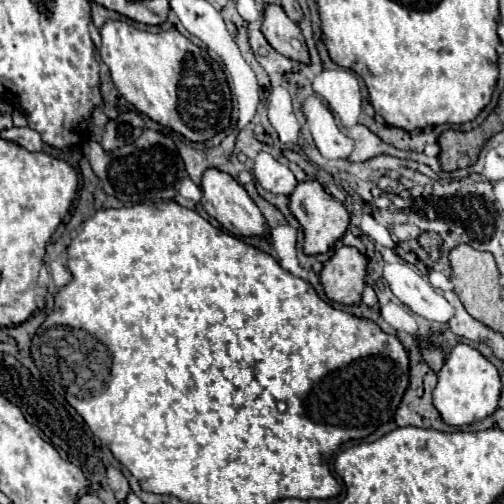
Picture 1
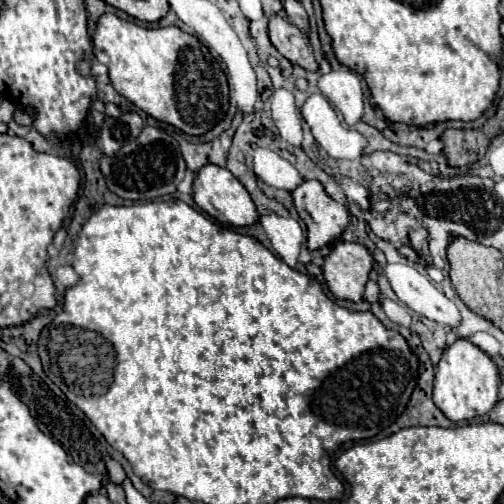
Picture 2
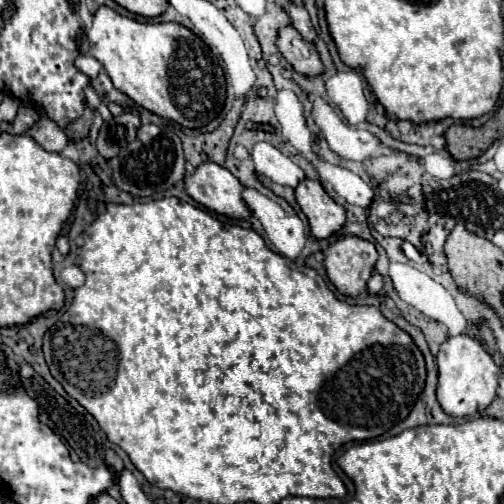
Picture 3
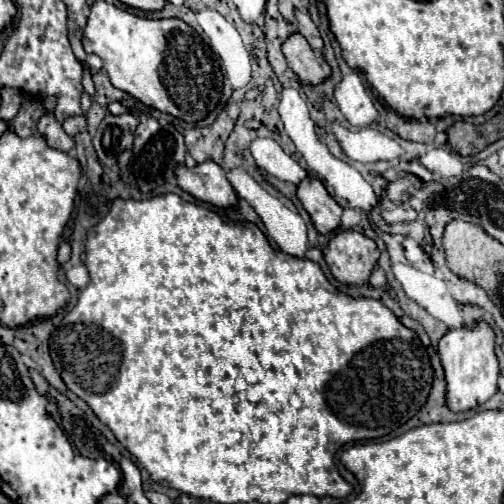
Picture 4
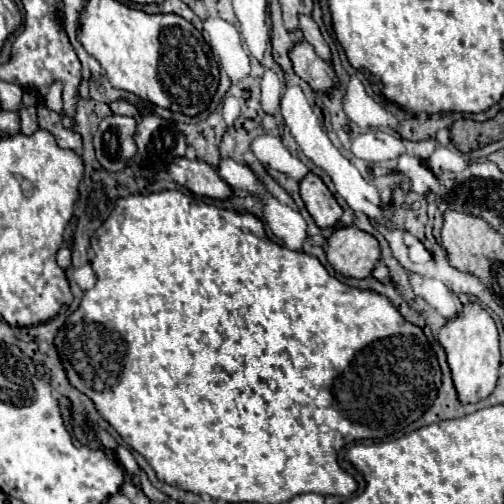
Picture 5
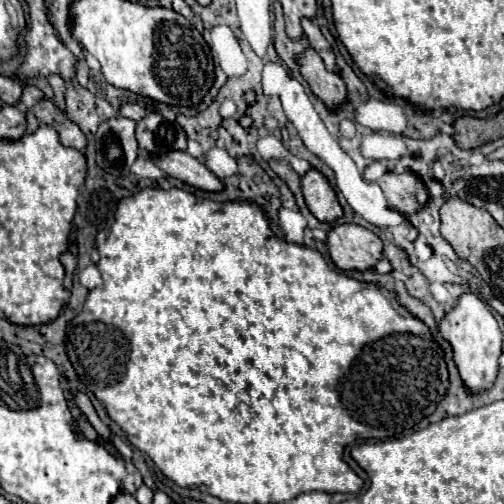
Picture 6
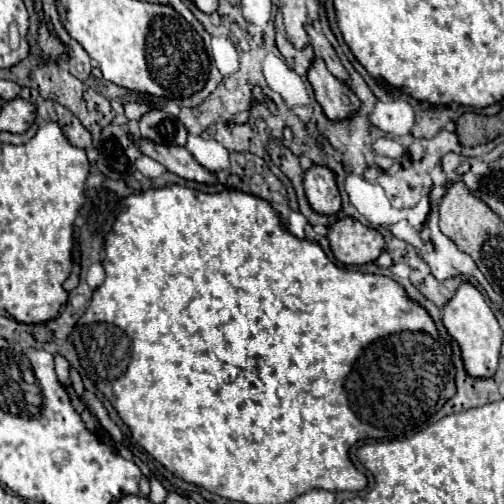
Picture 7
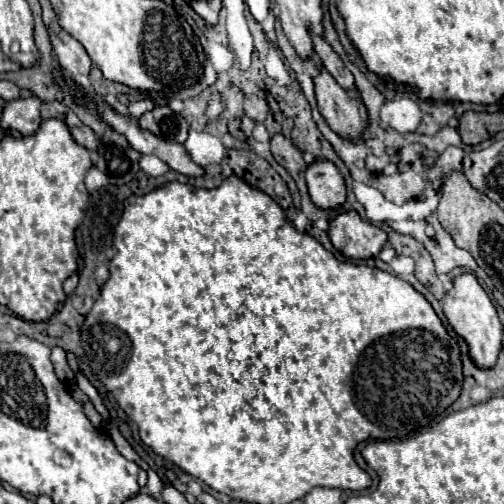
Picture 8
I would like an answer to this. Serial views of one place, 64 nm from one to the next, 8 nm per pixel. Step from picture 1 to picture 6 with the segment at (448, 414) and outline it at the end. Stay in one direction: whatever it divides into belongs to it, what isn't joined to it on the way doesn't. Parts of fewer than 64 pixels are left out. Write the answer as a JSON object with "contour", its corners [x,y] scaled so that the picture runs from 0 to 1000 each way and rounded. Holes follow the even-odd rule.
{"contour":[[[944,583],[913,587],[909,603],[877,631],[873,663],[897,687],[897,710],[921,770],[933,782],[972,774],[988,746],[988,710],[996,702],[996,659],[968,607]]]}

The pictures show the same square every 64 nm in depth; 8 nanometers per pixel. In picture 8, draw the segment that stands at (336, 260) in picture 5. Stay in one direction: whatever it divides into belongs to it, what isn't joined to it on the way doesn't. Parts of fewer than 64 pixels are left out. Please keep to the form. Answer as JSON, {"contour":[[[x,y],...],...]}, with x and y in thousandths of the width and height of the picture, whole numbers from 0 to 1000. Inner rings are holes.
{"contour":[[[702,417],[679,421],[655,440],[651,472],[690,516],[742,512],[766,484],[766,460],[734,440],[722,440]]]}

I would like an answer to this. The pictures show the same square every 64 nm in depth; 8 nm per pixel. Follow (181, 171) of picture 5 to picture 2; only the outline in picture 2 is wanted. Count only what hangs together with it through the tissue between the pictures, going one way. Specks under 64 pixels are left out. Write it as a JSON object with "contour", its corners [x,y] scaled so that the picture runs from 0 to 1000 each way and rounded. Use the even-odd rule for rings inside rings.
{"contour":[[[409,325],[389,345],[389,353],[385,353],[385,401],[393,405],[397,417],[405,417],[413,429],[429,433],[444,448],[492,452],[492,448],[504,448],[516,433],[496,385],[472,361],[472,353],[464,353],[448,333],[437,333],[425,325]]]}

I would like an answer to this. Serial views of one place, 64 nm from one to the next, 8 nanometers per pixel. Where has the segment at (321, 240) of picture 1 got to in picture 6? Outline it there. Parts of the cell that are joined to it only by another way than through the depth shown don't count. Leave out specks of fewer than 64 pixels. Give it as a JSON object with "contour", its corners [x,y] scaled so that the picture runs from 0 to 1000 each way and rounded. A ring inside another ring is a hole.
{"contour":[[[611,337],[599,349],[599,385],[603,385],[611,417],[635,440],[655,444],[679,429],[679,409],[671,405],[663,377],[655,373],[651,357],[631,337]]]}

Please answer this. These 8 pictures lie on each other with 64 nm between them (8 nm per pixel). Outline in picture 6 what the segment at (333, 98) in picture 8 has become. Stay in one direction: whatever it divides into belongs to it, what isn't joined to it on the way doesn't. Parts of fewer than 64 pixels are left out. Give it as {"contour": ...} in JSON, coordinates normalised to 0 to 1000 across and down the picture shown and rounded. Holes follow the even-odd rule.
{"contour":[[[607,95],[603,103],[595,103],[591,139],[595,139],[599,155],[611,163],[611,171],[619,175],[619,183],[655,218],[663,218],[687,194],[687,171],[683,171],[679,155],[667,143],[647,139],[643,123],[619,95]]]}

